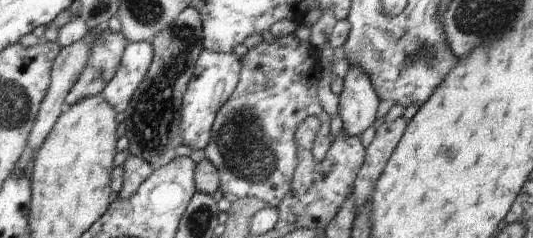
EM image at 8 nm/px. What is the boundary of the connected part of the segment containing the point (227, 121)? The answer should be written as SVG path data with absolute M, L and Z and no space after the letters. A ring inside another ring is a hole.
M295 33L275 39L275 43L259 43L241 57L239 83L229 95L229 99L219 107L215 121L209 131L209 147L205 151L205 161L209 161L219 173L219 191L227 203L235 203L245 197L255 197L267 207L277 207L291 187L295 171L295 131L309 117L319 121L319 131L313 141L313 161L323 161L333 143L329 135L331 119L323 111L317 99L317 81L321 73L319 51L311 43L301 43Z

